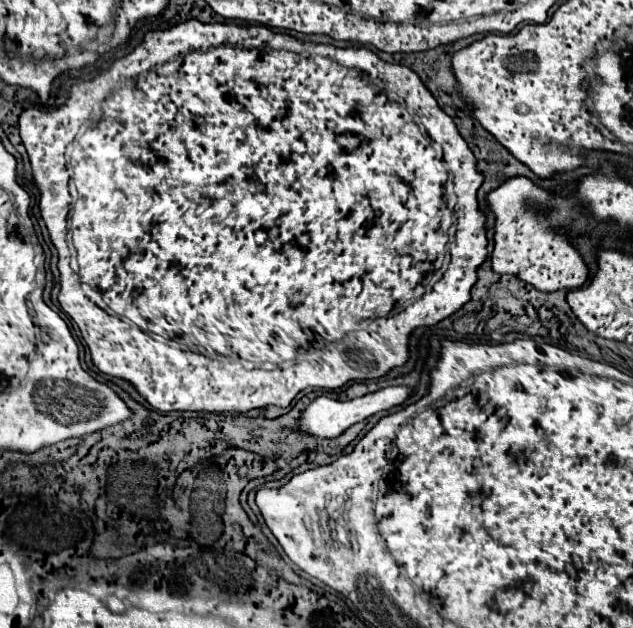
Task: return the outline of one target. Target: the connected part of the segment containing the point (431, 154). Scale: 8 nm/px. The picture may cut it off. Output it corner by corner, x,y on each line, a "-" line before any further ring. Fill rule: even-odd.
188,20
188,22
182,22
182,24
178,24
178,26
172,26
172,28
168,28
168,30
162,30
162,32
150,32
150,34
146,34
146,36
144,36
144,42
142,42
142,44
140,44
140,46
138,46
138,48
136,48
136,50
132,50
132,52
130,52
130,54
128,54
128,56
124,56
124,58
120,58
120,60
116,60
116,62
114,62
114,64
112,64
112,66
110,66
110,68
108,68
108,70
106,70
106,72
104,72
104,74
100,74
100,76
98,76
98,78
94,78
94,80
92,80
92,82
82,82
82,84
76,84
76,86
72,86
72,90
70,90
70,98
68,98
68,102
66,102
66,104
64,104
64,106
60,106
60,108
58,108
58,110
52,110
52,111
48,111
48,110
44,110
44,109
37,109
37,107
34,107
34,106
32,106
32,107
28,107
28,108
26,108
26,109
24,109
24,110
23,110
23,111
22,111
22,114
20,114
20,120
18,120
18,122
20,122
20,138
22,138
22,142
24,142
24,146
26,146
26,150
28,150
28,156
30,156
30,164
32,164
32,174
34,174
34,182
36,182
36,184
38,184
38,188
40,188
40,212
42,212
42,218
44,218
44,222
46,222
46,226
48,226
48,230
50,230
50,238
52,238
52,242
54,242
54,246
56,246
56,248
58,248
58,254
60,254
60,262
58,262
58,268
60,268
60,276
62,276
62,282
60,282
60,284
62,284
62,290
60,290
60,296
58,296
58,300
60,300
60,306
62,306
62,310
64,310
64,312
66,312
66,314
68,314
68,316
70,316
70,318
72,318
72,320
74,320
74,322
76,322
76,324
78,324
78,328
80,328
80,334
82,334
82,338
84,338
84,342
86,342
86,346
88,346
88,350
90,350
90,354
92,354
92,362
94,362
94,364
96,364
96,366
98,366
98,370
100,370
100,372
104,372
104,374
110,374
110,376
114,376
114,378
124,378
124,380
128,380
128,382
132,382
132,384
134,384
134,386
136,386
136,390
138,390
138,392
140,392
140,394
142,394
142,396
144,396
144,398
146,398
146,400
148,400
148,402
150,402
150,404
152,404
152,406
154,406
154,408
156,408
156,410
162,410
162,412
170,412
170,410
206,410
206,412
228,412
228,411
231,411
231,412
248,412
248,411
250,411
250,410
252,410
252,409
262,409
262,408
265,408
265,407
266,407
266,406
268,406
268,404
276,404
276,406
288,406
288,404
290,404
290,402
292,402
292,400
294,400
294,396
296,396
296,394
298,394
298,392
300,392
300,390
304,390
304,388
326,388
326,390
334,390
334,388
340,388
340,386
344,386
344,384
348,384
348,382
352,382
352,380
374,380
374,378
380,378
380,376
384,376
384,374
386,374
386,372
388,372
388,370
390,370
390,368
394,368
394,366
402,366
402,364
404,364
404,362
406,362
406,358
408,358
408,352
406,352
406,346
408,346
408,334
410,334
410,332
412,332
412,330
414,330
414,328
416,328
416,326
430,326
430,324
438,324
438,322
440,322
440,320
442,320
442,318
444,318
444,316
450,316
450,314
454,314
454,312
456,312
456,310
458,310
458,308
462,308
462,306
464,306
464,304
466,304
466,302
468,302
468,300
470,300
470,288
472,288
472,286
474,286
474,282
476,282
476,270
478,270
478,266
480,266
480,264
482,264
482,262
484,262
484,260
486,260
486,244
488,244
488,240
486,240
486,227
485,227
485,215
484,215
484,213
483,213
483,212
482,212
482,211
481,211
481,210
480,210
480,209
479,209
479,206
478,206
478,202
477,202
477,191
478,191
478,188
480,188
480,184
482,184
482,180
484,180
484,178
482,178
482,174
480,174
480,172
478,172
478,170
476,170
476,158
474,158
474,154
472,154
472,152
470,152
470,148
468,148
468,146
466,146
466,142
464,142
464,138
462,138
462,136
460,136
460,132
458,132
458,130
456,130
456,124
454,124
454,122
452,122
452,118
450,118
450,116
448,116
448,114
444,114
444,112
442,112
442,110
440,110
440,106
438,106
438,102
436,102
436,98
434,98
434,96
432,96
432,94
430,94
430,90
428,90
428,88
426,88
426,86
424,86
424,84
422,84
422,82
420,82
420,78
418,78
418,76
416,76
416,74
414,74
414,72
412,72
412,70
410,70
410,68
406,68
406,66
400,66
400,64
388,64
388,62
384,62
384,60
380,60
380,58
378,58
378,56
376,56
376,54
374,54
374,52
368,52
368,50
366,50
366,48
336,48
336,46
330,46
330,44
312,44
312,42
300,42
300,40
296,40
296,38
294,38
294,36
288,36
288,34
274,34
274,32
272,32
272,30
268,30
268,28
264,28
264,26
248,26
248,28
240,28
240,26
234,26
234,24
202,24
202,22
198,22
198,20
-
454,214
456,214
456,234
454,234
454,242
452,242
452,246
450,246
450,248
448,248
448,254
450,254
450,262
448,262
448,268
446,268
446,270
444,270
444,272
442,272
442,276
440,276
440,280
436,280
436,282
434,282
434,284
432,284
432,286
430,286
430,288
428,288
428,290
426,290
426,284
428,284
428,282
430,282
430,274
432,274
432,272
434,272
434,270
438,270
438,268
440,268
440,266
442,266
442,260
444,260
444,252
446,252
446,244
448,244
448,240
450,240
450,236
448,236
448,228
452,228
452,216
454,216
-
71,218
72,218
72,242
74,242
74,248
75,248
75,246
76,246
76,250
78,250
78,264
80,264
80,276
78,276
78,274
76,274
76,272
74,272
74,270
72,270
72,268
70,268
70,248
68,248
68,242
64,242
64,234
66,234
66,232
68,232
68,230
70,230
70,231
71,231
-
362,316
366,316
366,318
372,318
372,316
376,316
376,318
372,318
372,320
368,320
368,324
364,324
364,322
362,322
362,328
360,328
360,318
362,318

